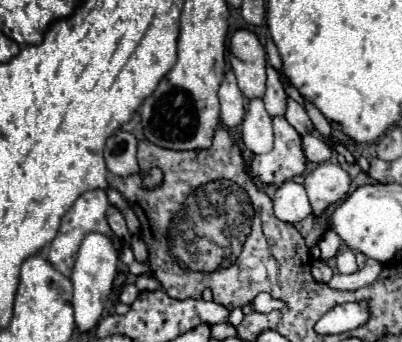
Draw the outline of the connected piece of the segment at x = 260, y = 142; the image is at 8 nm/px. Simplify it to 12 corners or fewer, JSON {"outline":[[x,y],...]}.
{"outline":[[250,100],[242,140],[254,154],[272,150],[272,118]]}

